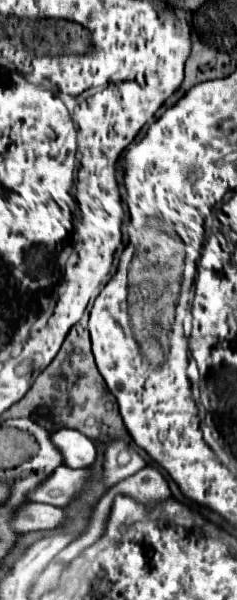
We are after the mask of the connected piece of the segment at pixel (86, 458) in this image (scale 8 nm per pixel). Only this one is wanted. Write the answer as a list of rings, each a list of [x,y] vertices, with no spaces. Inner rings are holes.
[[[61,428],[61,430],[53,432],[51,440],[61,450],[65,466],[69,466],[69,468],[87,468],[97,458],[95,444],[79,430]]]

